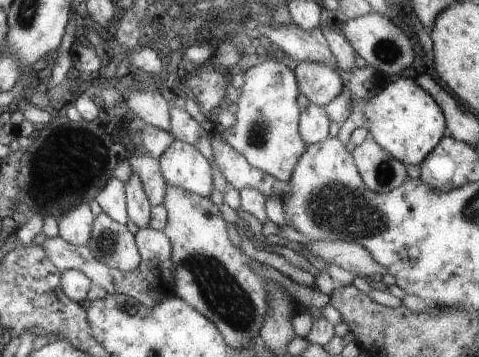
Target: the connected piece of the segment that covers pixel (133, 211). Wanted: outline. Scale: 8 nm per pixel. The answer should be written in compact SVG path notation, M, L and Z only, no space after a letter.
M131 173L129 181L124 185L129 220L139 229L151 229L153 227L151 225L151 201L147 199L142 181L137 176L137 173Z

